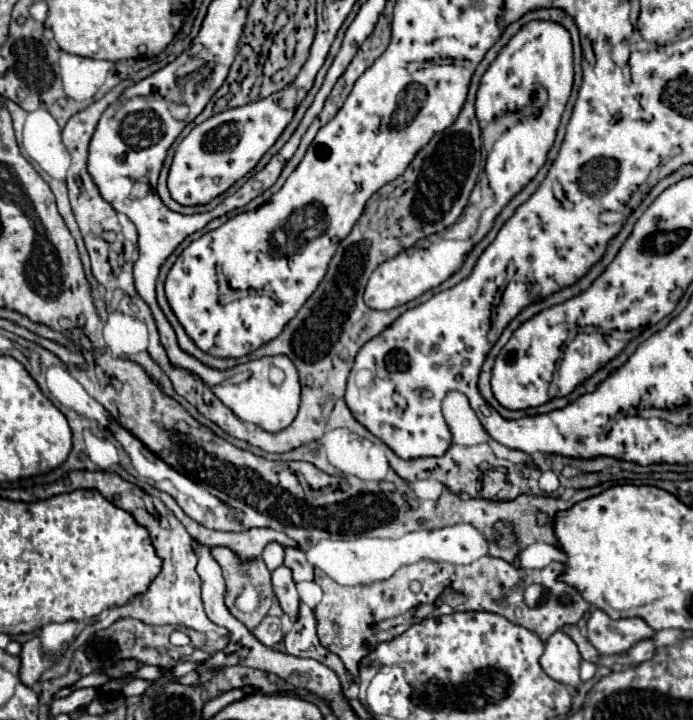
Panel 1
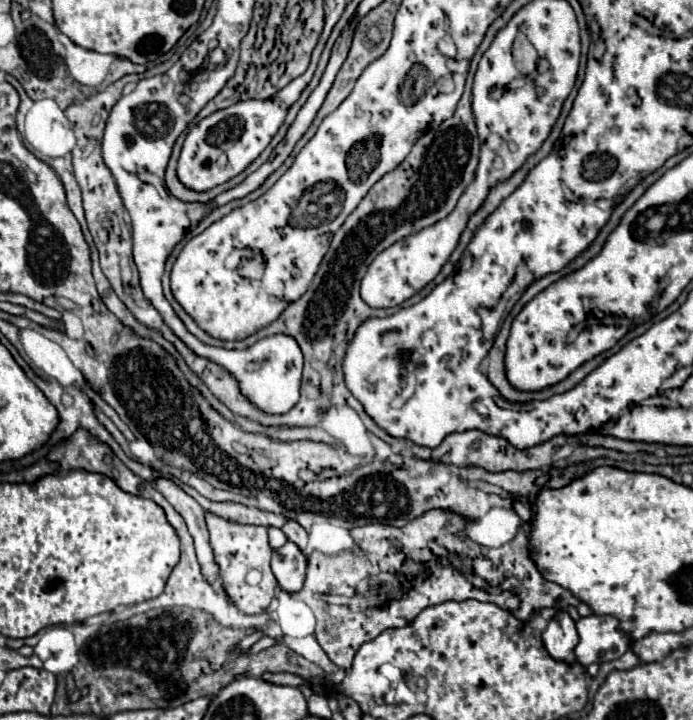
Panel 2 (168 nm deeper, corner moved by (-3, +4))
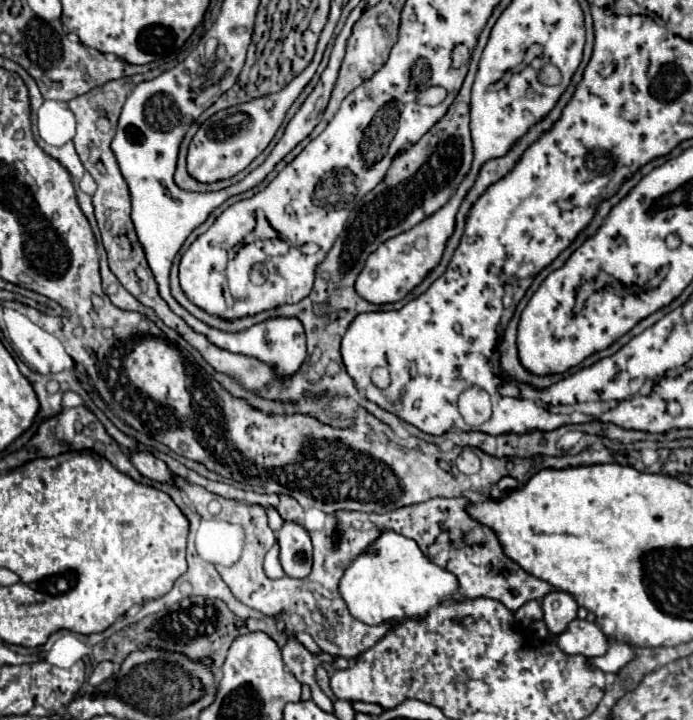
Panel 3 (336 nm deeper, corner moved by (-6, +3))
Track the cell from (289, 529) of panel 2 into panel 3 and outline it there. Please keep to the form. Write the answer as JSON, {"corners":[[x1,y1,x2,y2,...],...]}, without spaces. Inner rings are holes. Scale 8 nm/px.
{"corners":[[279,495,277,511,285,521,301,521,301,525,303,525,303,509,297,503,297,499,293,499,289,495]]}

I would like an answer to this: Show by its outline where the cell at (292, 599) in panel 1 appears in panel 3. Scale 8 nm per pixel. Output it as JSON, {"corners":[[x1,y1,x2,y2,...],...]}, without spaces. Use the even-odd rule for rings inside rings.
{"corners":[[285,521,277,533,281,545,281,565,289,577,307,577,311,573,311,539,305,527,295,521]]}

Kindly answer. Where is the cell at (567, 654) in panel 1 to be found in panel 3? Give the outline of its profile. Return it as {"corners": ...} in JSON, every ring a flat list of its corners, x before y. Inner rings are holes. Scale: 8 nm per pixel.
{"corners":[[551,591,541,601,543,621,549,627,549,633,561,633,569,621,577,617,577,601,567,591]]}

